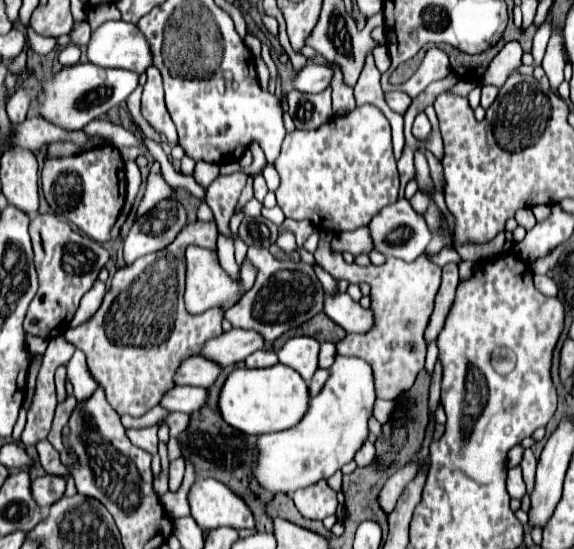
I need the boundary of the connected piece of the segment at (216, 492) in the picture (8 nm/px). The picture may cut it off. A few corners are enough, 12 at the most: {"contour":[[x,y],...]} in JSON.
{"contour":[[195,480],[187,502],[201,530],[255,528],[247,504],[217,480]]}

